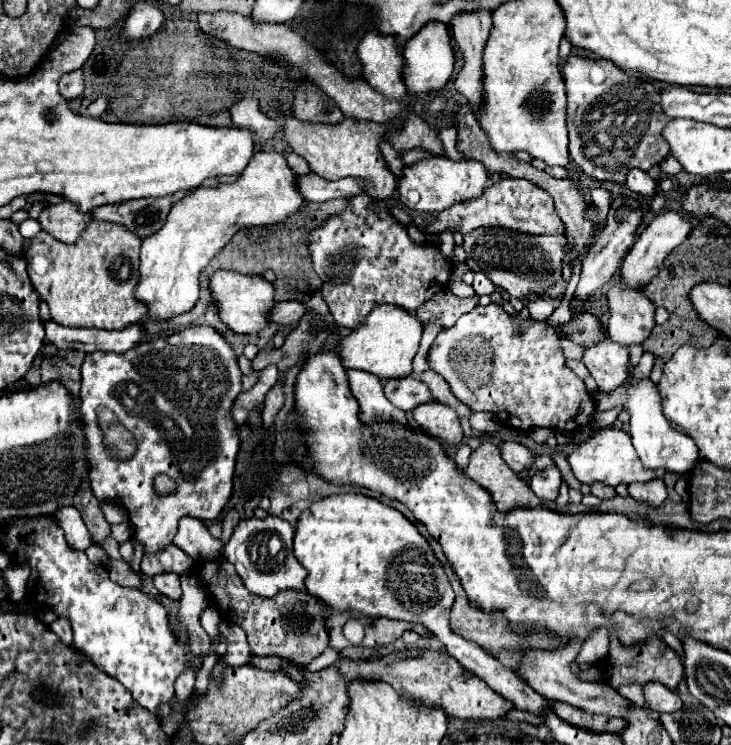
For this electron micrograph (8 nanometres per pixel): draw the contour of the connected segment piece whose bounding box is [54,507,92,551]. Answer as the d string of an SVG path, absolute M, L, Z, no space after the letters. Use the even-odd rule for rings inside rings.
M66 507L66 509L60 509L60 513L54 515L58 525L64 529L66 533L66 541L70 547L78 549L78 551L86 551L90 545L92 545L92 537L82 521L82 515L76 507Z

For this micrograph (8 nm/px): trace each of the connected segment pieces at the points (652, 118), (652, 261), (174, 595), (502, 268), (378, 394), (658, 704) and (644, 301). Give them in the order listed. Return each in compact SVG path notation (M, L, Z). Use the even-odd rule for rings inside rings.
M568 55L566 65L562 67L562 75L566 81L566 93L568 93L566 127L570 137L570 145L568 145L570 157L588 177L622 183L626 181L626 175L630 169L638 167L648 171L652 165L660 163L670 153L668 141L664 141L662 131L664 131L664 125L672 121L672 117L662 113L660 89L652 81L642 81L636 77L632 79L620 67L616 67L614 61L590 59L580 55Z
M662 211L662 213L658 213L652 219L652 223L640 233L640 237L636 239L632 249L628 251L628 255L622 263L620 275L632 287L648 285L648 281L662 269L662 261L668 257L668 253L672 249L676 249L678 245L682 245L686 241L686 237L690 235L690 231L692 231L692 223L688 223L686 215L680 215L680 211Z
M160 573L160 575L156 575L154 577L154 587L162 593L162 595L166 595L166 597L170 597L170 599L180 599L180 595L182 595L182 589L180 589L180 575L176 575L176 573Z
M502 229L502 239L482 241L484 235L474 231L464 237L464 249L468 253L468 267L476 273L482 271L494 285L506 289L510 297L524 299L528 293L542 293L552 287L562 275L562 255L566 237L564 235L524 235L518 231Z
M348 369L346 373L348 373L350 389L360 403L360 419L364 419L364 423L372 423L372 421L380 421L380 419L394 419L404 425L408 423L404 417L404 411L396 409L384 397L382 381L376 375L364 373L358 369Z
M646 683L644 699L646 699L646 707L656 713L674 713L682 707L678 693L664 687L662 683Z
M618 275L608 291L608 337L620 345L642 343L654 327L654 311L656 305L644 295L644 289L628 289L624 279Z

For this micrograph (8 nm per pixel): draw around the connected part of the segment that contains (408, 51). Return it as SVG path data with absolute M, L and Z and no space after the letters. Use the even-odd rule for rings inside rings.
M430 21L428 25L424 25L424 29L420 29L412 39L406 41L404 59L406 59L404 81L406 81L410 95L422 97L430 91L442 89L446 85L446 81L452 77L454 61L456 61L450 25L440 25L440 21Z

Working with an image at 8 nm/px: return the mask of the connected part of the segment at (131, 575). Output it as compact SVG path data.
M110 561L108 563L110 579L122 587L140 587L140 575L130 569L126 561Z

